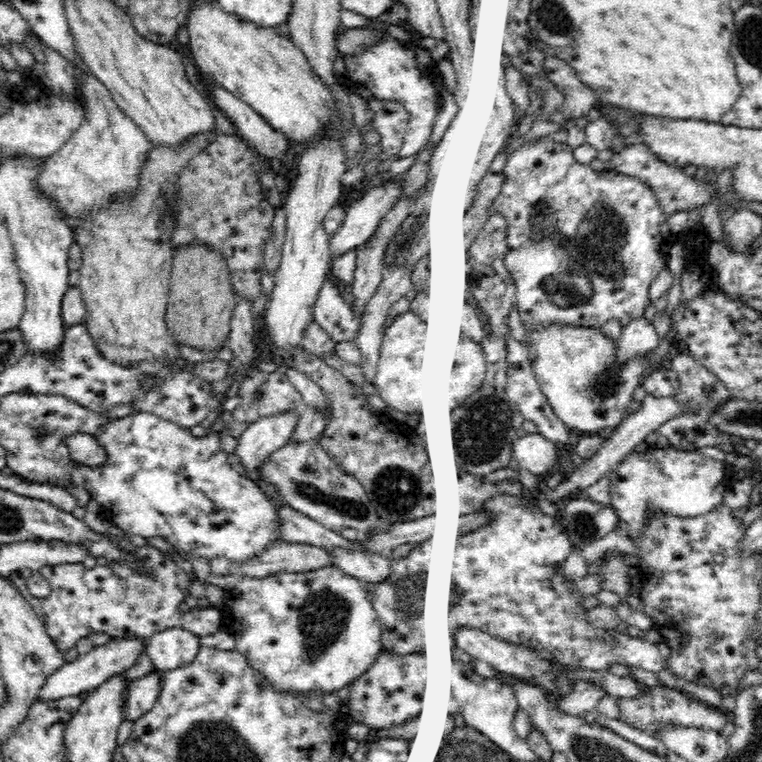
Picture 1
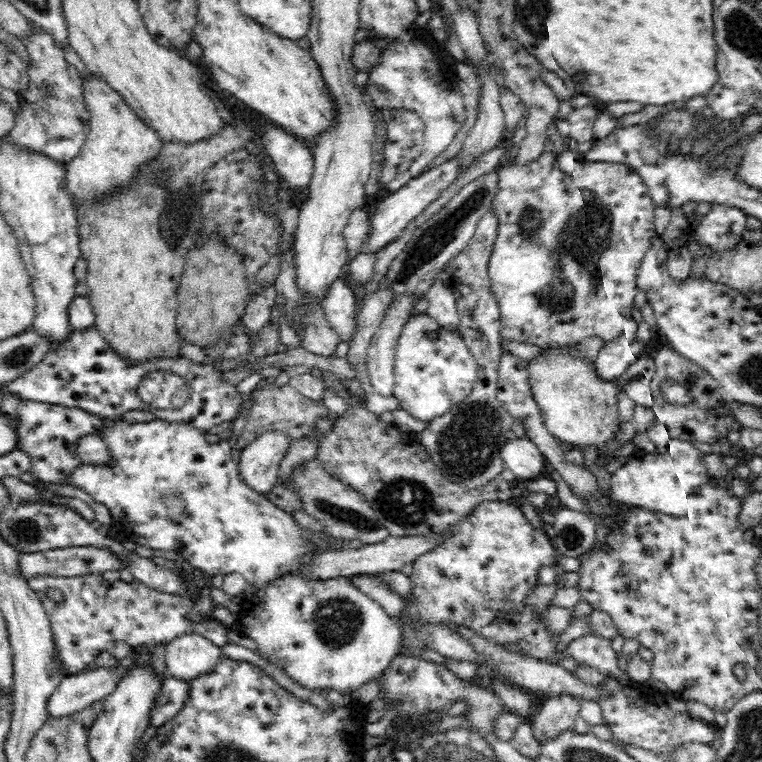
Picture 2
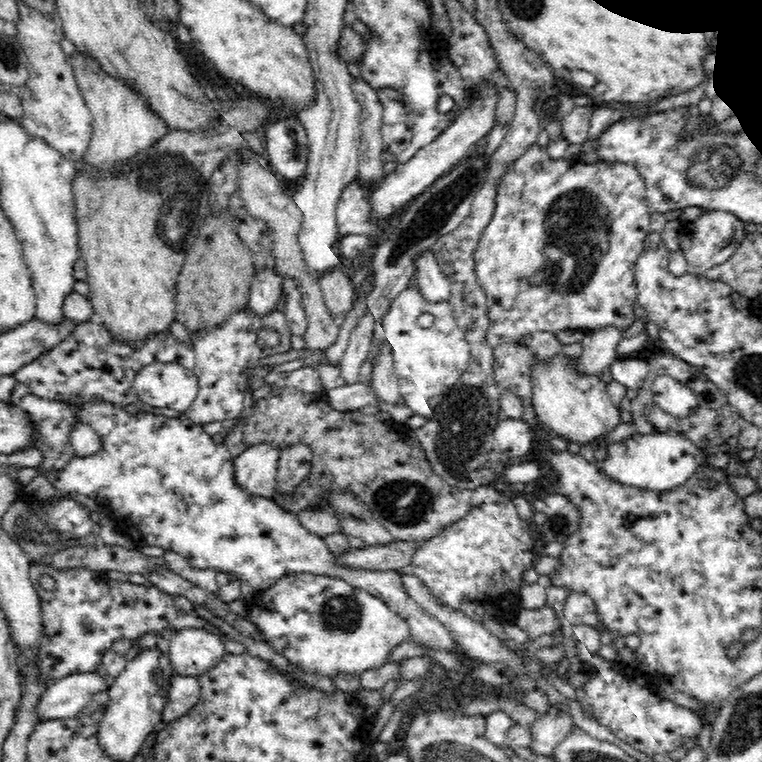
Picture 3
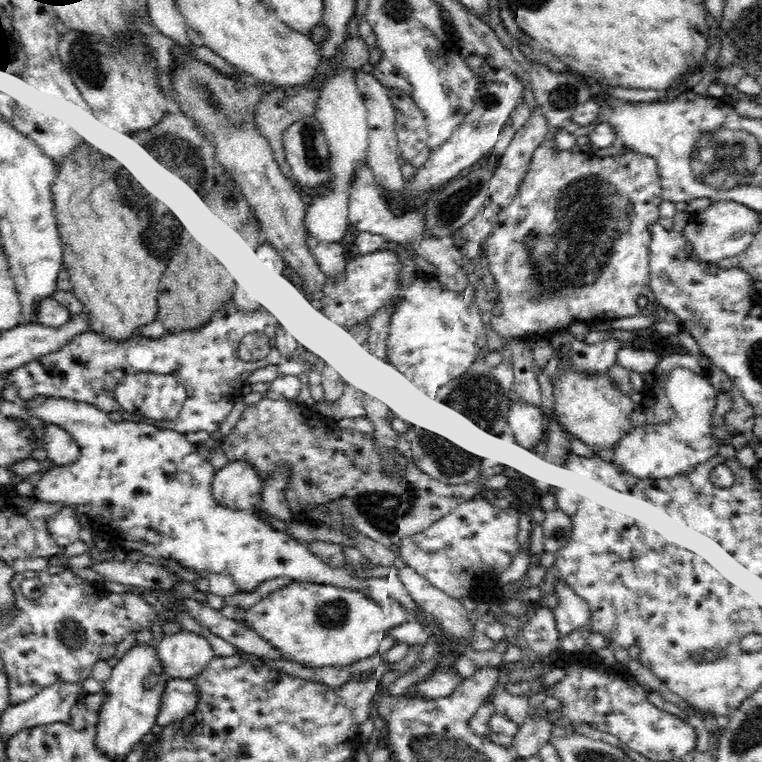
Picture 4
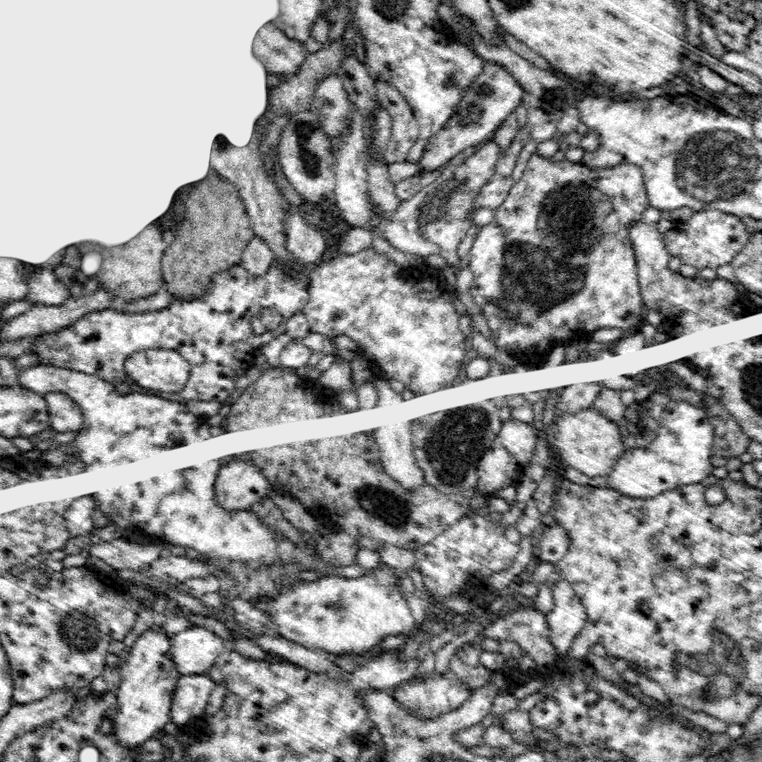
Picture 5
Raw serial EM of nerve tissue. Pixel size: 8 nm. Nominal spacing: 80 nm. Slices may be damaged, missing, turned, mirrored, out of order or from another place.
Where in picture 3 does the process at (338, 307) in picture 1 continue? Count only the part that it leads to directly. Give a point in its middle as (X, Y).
(339, 296)

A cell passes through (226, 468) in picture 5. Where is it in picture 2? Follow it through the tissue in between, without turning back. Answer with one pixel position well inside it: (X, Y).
(258, 466)

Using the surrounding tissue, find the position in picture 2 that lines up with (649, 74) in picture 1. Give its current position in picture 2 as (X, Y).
(633, 64)

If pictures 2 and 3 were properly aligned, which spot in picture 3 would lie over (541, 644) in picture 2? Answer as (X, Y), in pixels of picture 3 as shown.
(544, 642)

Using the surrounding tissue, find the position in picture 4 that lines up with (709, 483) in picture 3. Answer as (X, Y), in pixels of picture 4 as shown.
(722, 475)

